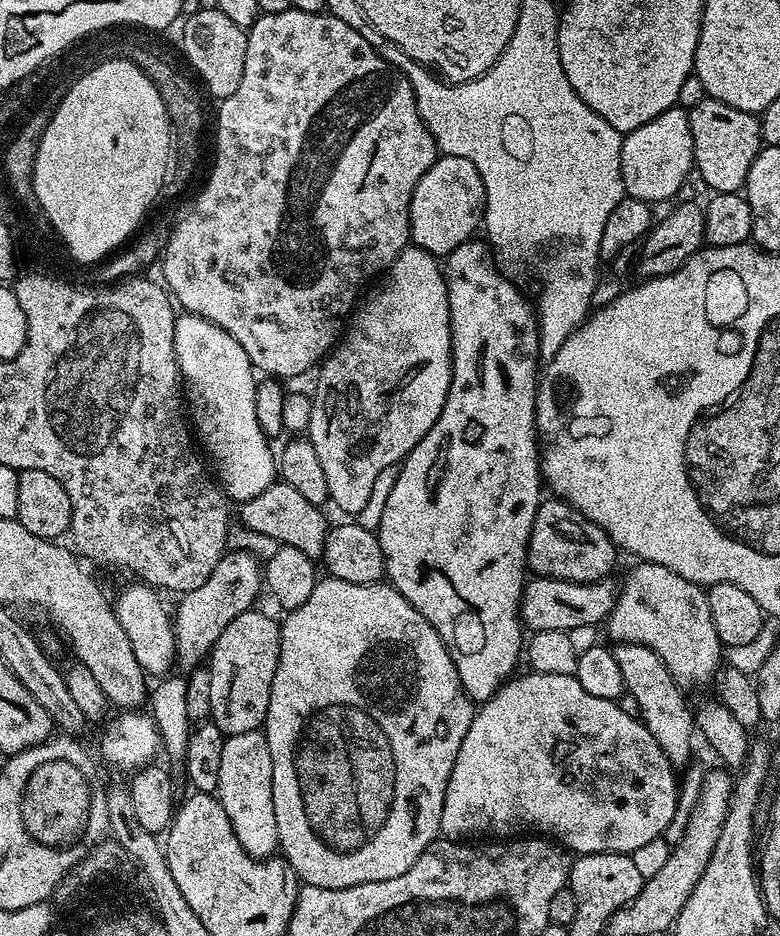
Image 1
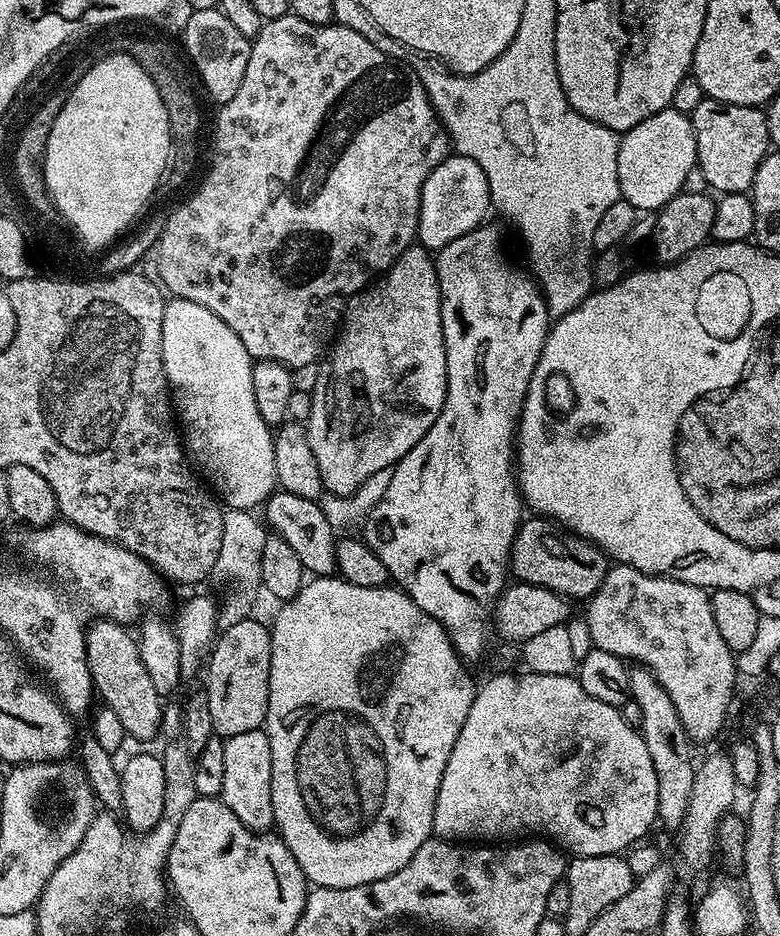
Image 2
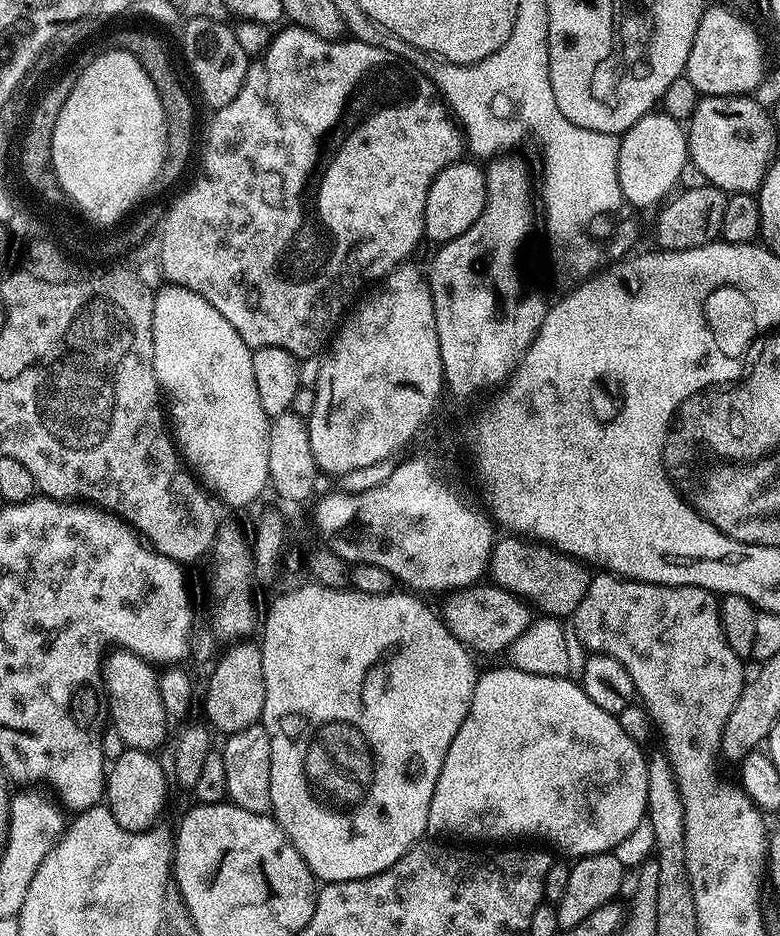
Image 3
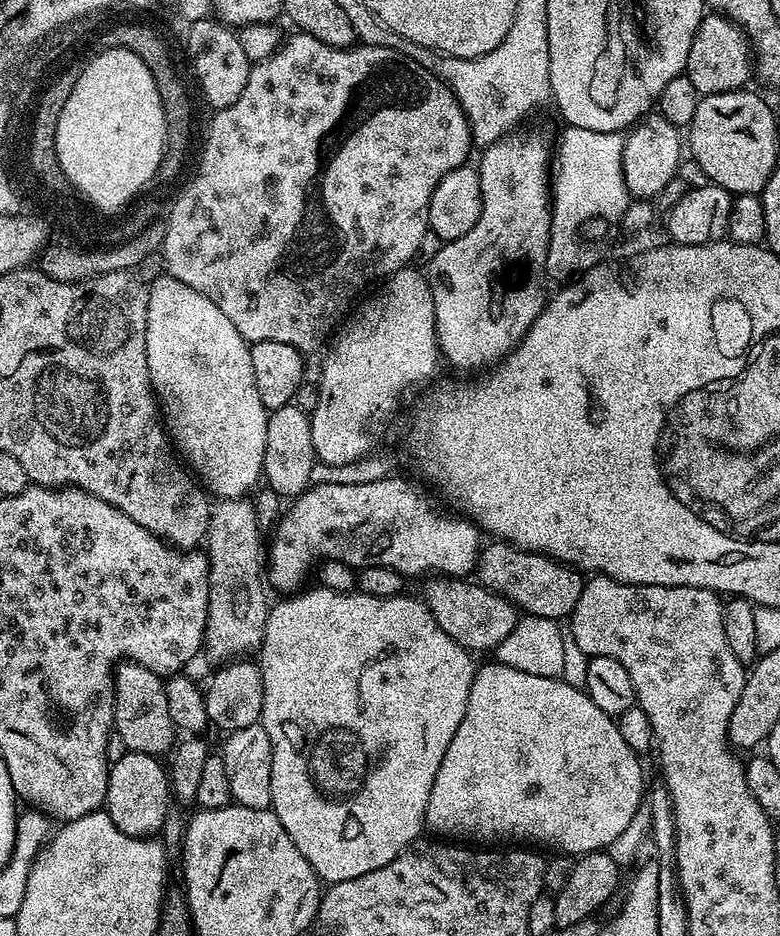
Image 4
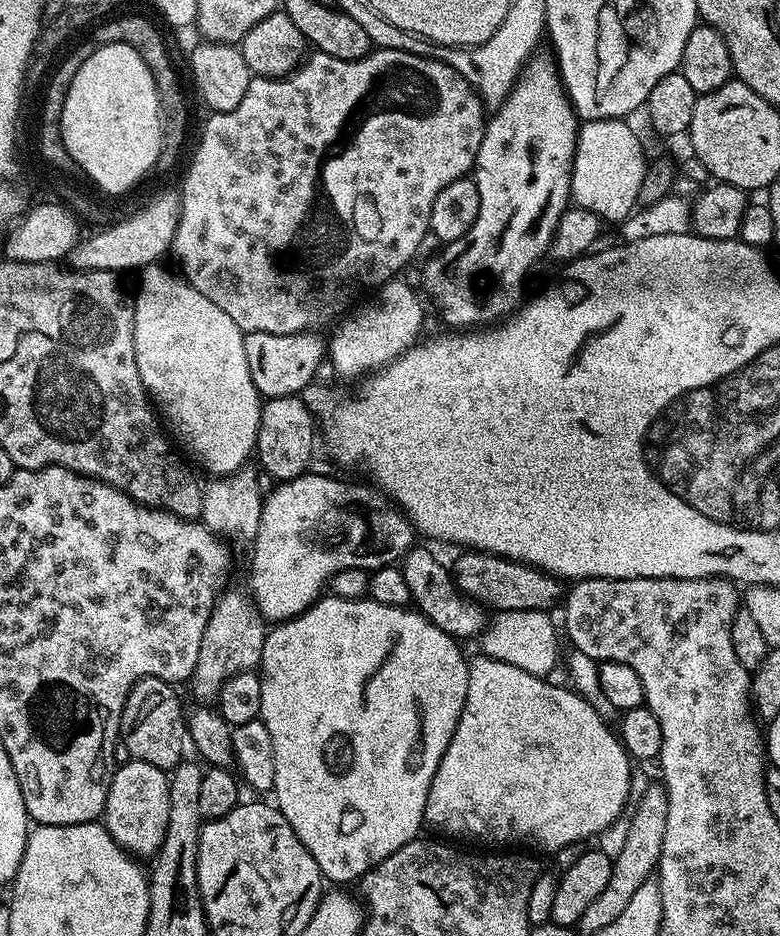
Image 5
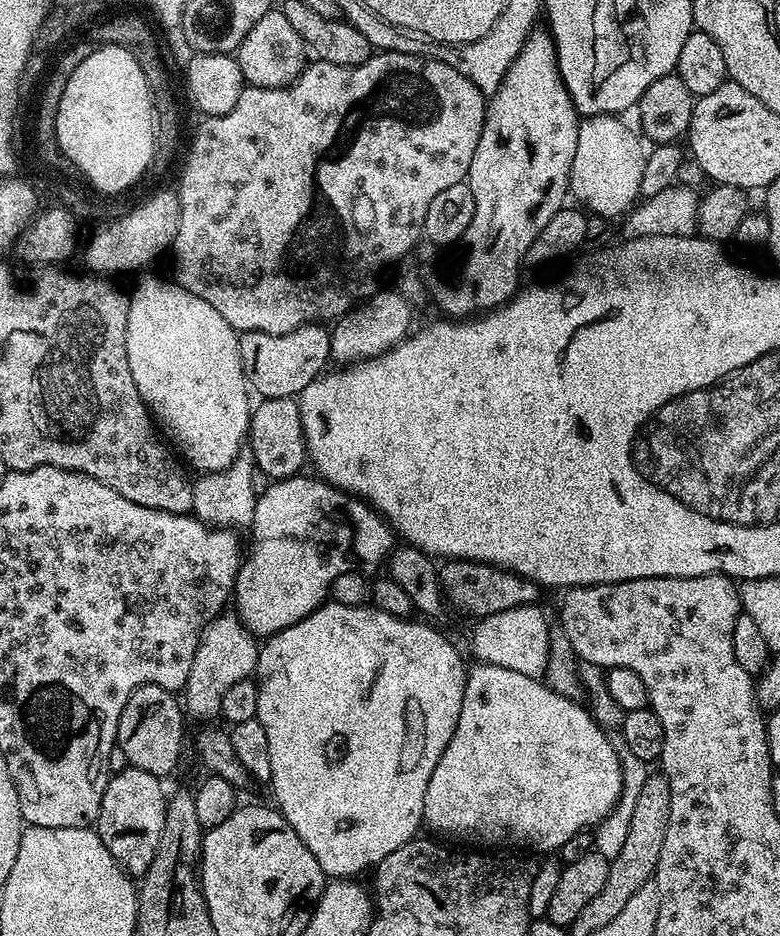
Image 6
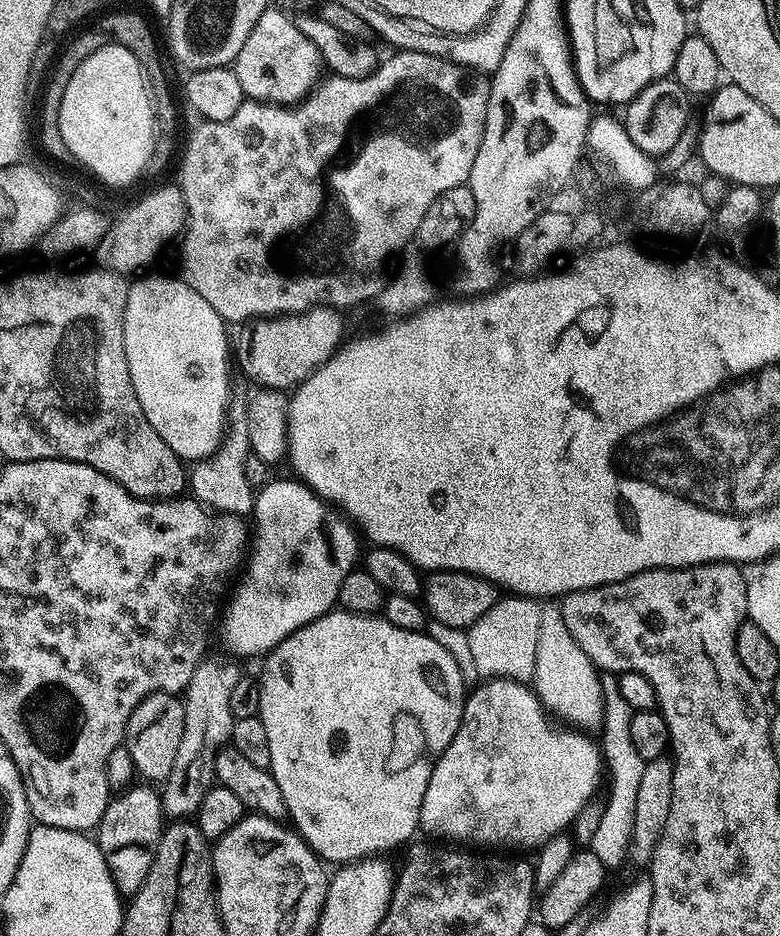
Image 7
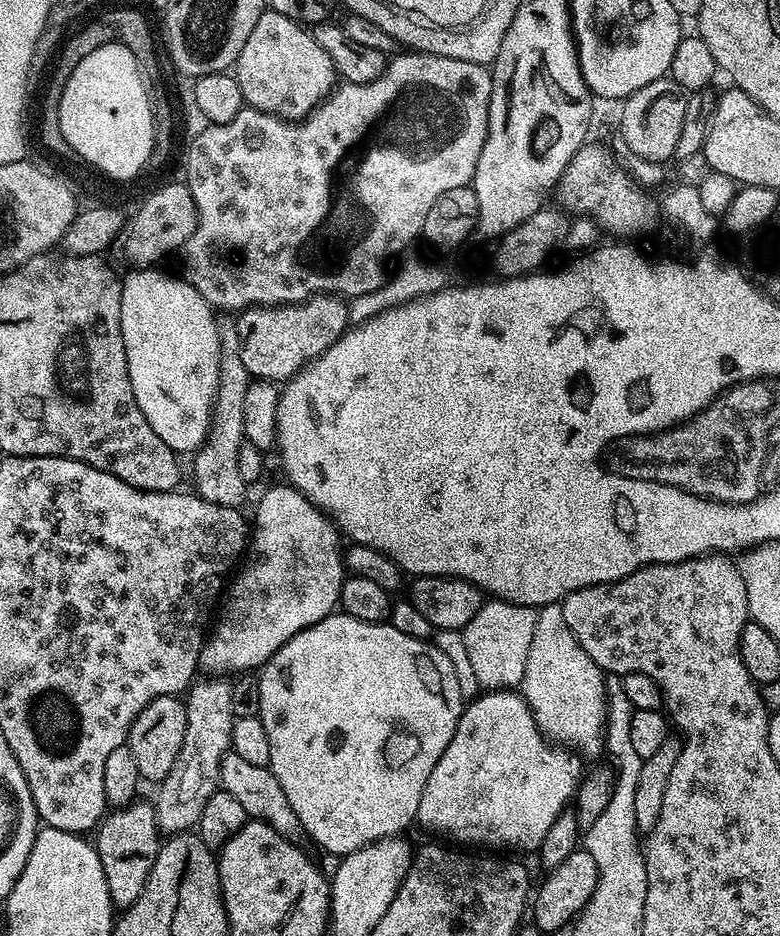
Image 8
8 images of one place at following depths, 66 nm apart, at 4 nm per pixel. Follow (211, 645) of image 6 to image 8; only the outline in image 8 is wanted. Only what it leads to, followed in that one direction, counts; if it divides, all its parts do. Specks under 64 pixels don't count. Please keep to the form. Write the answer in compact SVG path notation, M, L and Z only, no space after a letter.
M224 678L204 679L208 680L197 679L187 689L186 738L182 738L176 765L165 780L159 781L160 793L154 799L156 824L164 834L187 832L199 825L202 809L220 788L220 763L232 747L232 685Z

